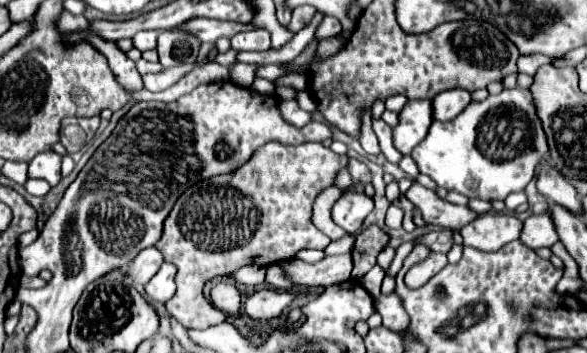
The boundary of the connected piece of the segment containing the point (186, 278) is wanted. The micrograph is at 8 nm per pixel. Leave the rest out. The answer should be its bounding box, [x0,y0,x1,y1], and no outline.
[155,141,349,329]

